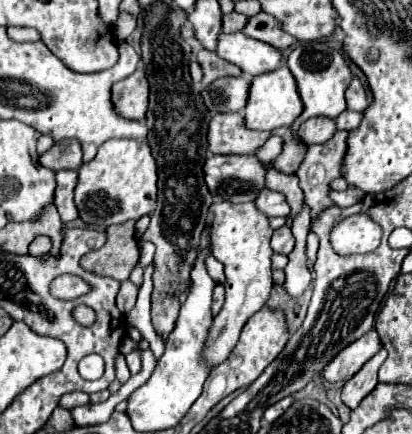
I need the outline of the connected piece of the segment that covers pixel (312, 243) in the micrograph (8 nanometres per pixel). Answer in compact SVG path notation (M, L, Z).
M309 233L309 237L307 237L307 247L305 247L305 253L307 253L307 267L309 267L309 271L311 271L313 263L315 263L317 251L319 251L319 239L315 237L315 233Z

